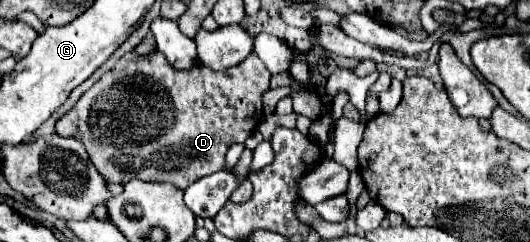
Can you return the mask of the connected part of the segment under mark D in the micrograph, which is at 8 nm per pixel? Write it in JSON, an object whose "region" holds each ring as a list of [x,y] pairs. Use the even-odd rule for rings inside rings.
{"region":[[[128,52],[56,122],[56,134],[82,140],[90,162],[106,182],[126,184],[132,178],[140,178],[146,182],[170,182],[184,190],[202,176],[224,168],[228,148],[234,142],[244,142],[258,126],[262,94],[268,88],[270,72],[254,54],[234,68],[214,72],[202,64],[192,70],[176,70],[160,52],[142,58],[136,52]],[[166,108],[174,110],[172,122],[160,128],[150,126],[150,114],[158,116]]]}

